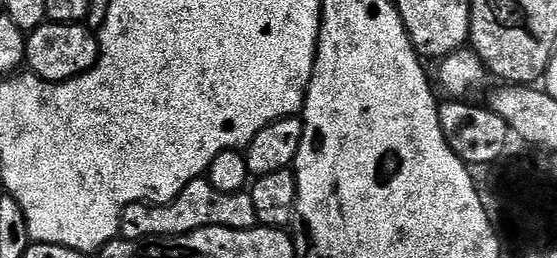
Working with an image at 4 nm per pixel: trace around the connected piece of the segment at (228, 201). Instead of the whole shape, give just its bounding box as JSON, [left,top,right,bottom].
[120,178,258,241]

